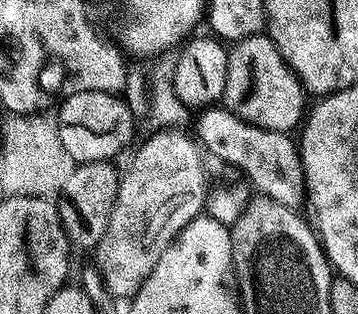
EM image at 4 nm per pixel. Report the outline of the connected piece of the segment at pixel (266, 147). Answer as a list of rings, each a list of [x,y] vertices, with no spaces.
[[[208,108],[201,114],[204,115],[196,122],[195,137],[205,151],[208,149],[214,157],[237,166],[249,178],[247,181],[257,195],[278,200],[278,204],[283,206],[300,208],[300,205],[305,205],[304,169],[297,143],[291,133],[258,128],[234,117],[223,108]]]

